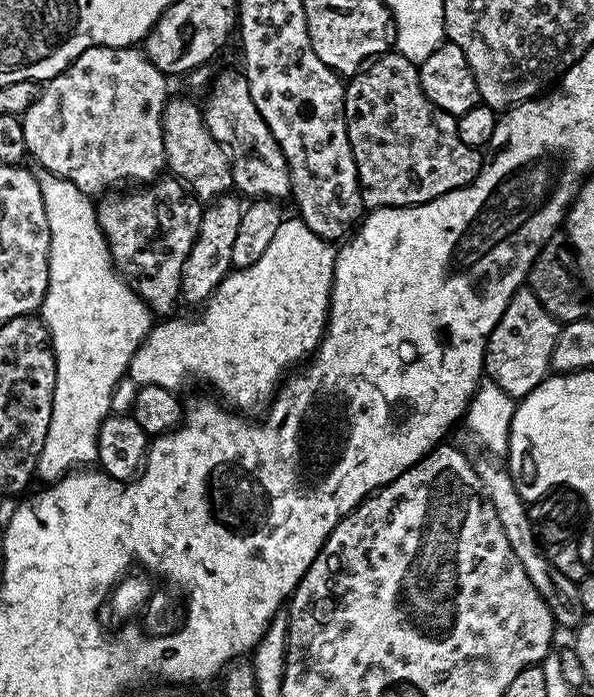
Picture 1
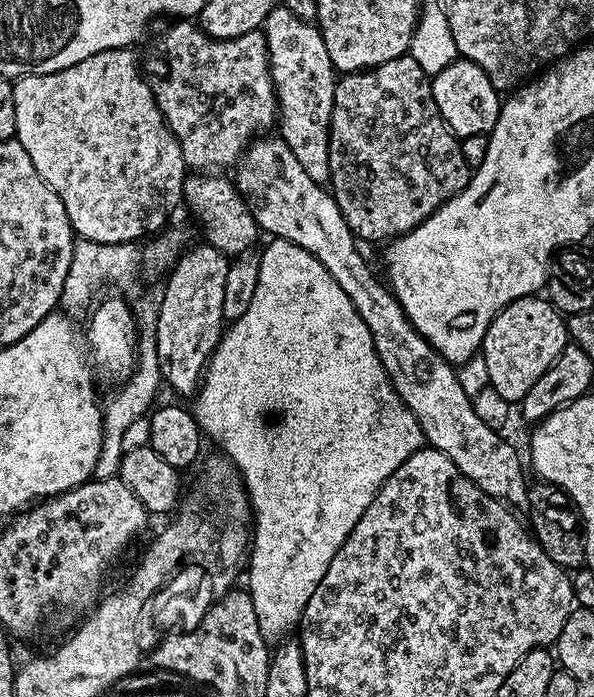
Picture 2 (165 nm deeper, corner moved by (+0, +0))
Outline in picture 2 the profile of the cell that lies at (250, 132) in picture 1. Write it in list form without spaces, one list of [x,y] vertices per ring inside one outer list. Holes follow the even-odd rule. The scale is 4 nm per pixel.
[[[272,134],[261,135],[249,143],[248,149],[244,151],[244,155],[235,165],[235,172],[236,189],[248,204],[252,217],[256,219],[257,229],[261,233],[269,232],[267,234],[269,237],[289,240],[302,246],[302,250],[312,252],[314,258],[318,258],[318,262],[322,262],[322,266],[326,266],[326,270],[330,270],[334,282],[338,282],[338,286],[342,286],[342,290],[346,290],[346,298],[350,298],[350,302],[354,302],[354,310],[358,310],[362,322],[366,322],[366,330],[370,330],[370,334],[374,338],[374,350],[386,370],[392,389],[414,414],[414,418],[418,418],[418,426],[422,426],[425,441],[442,454],[446,454],[446,458],[450,458],[454,462],[454,466],[458,466],[458,470],[462,470],[462,474],[466,474],[466,478],[470,478],[470,482],[474,482],[486,494],[490,494],[496,500],[501,500],[502,503],[513,509],[527,509],[530,504],[530,495],[528,496],[528,480],[524,477],[525,461],[524,464],[520,461],[515,446],[510,441],[503,440],[497,429],[491,428],[486,422],[482,422],[481,418],[478,418],[473,397],[468,396],[466,390],[462,388],[457,369],[449,364],[444,359],[444,355],[413,326],[410,318],[406,318],[391,287],[383,279],[380,281],[368,269],[368,264],[364,261],[363,254],[360,253],[361,245],[358,243],[356,235],[350,230],[350,226],[346,226],[346,218],[342,218],[342,210],[338,210],[338,202],[332,196],[331,191],[316,184],[314,178],[310,178],[310,174],[306,174],[306,170],[302,170],[298,158],[294,158],[294,154],[290,154],[290,146],[286,146],[284,140]]]

